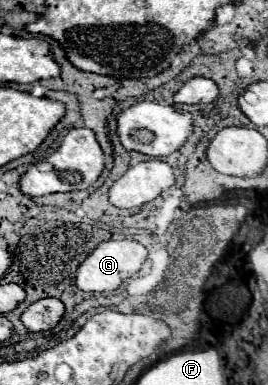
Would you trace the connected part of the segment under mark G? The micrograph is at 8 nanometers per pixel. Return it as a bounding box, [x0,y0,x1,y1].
[75,241,147,293]

